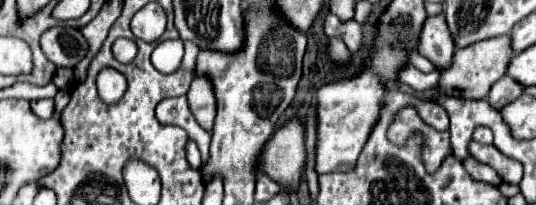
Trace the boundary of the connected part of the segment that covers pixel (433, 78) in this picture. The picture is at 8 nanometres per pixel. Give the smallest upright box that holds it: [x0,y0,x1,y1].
[401,65,439,93]

